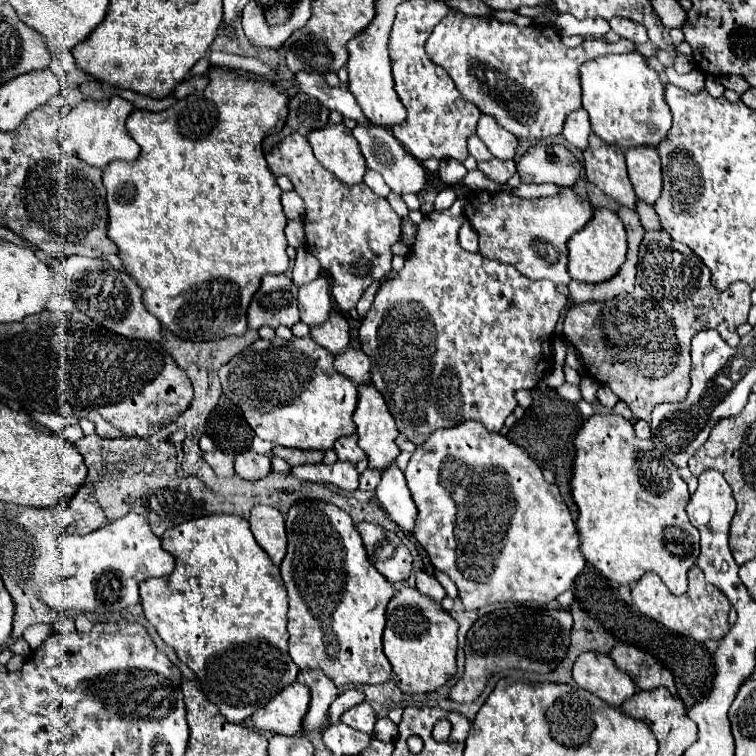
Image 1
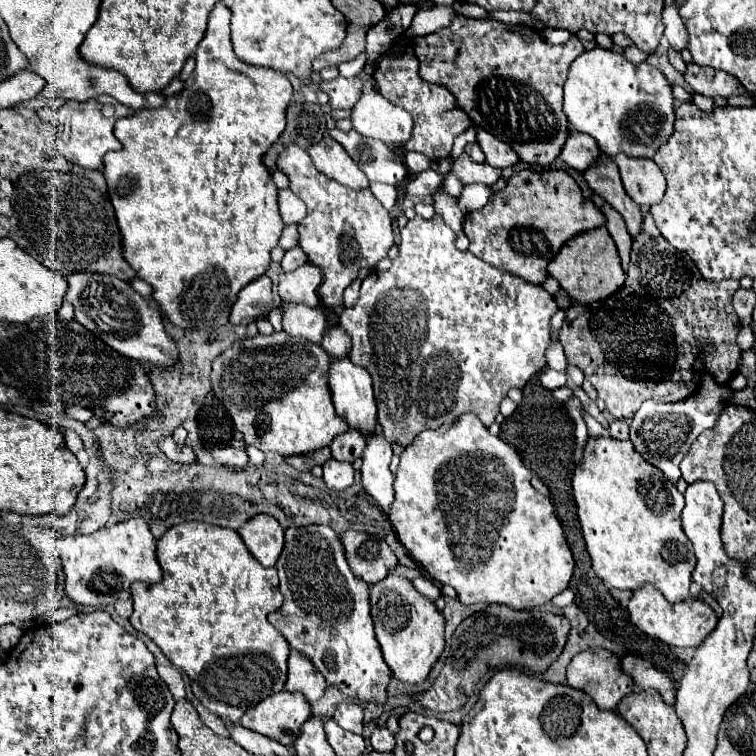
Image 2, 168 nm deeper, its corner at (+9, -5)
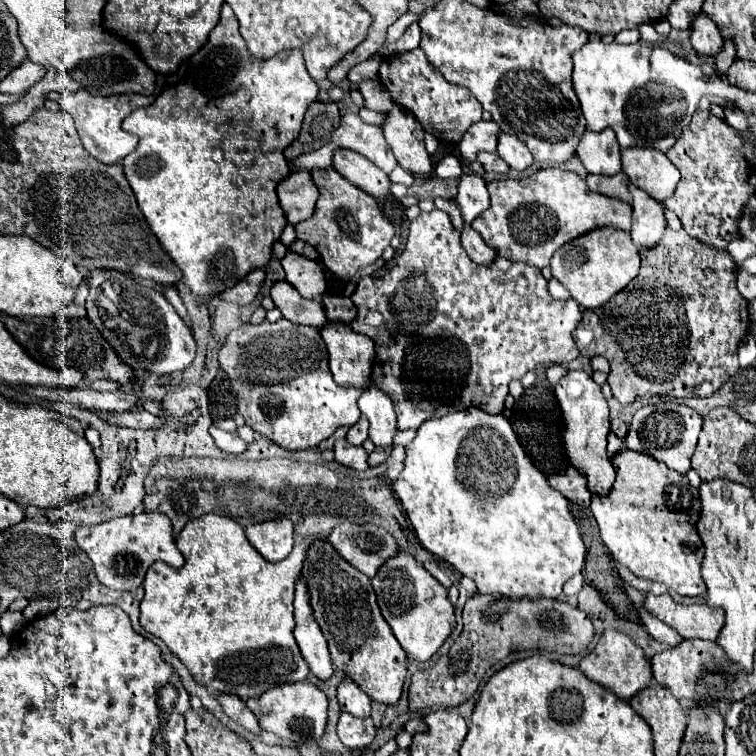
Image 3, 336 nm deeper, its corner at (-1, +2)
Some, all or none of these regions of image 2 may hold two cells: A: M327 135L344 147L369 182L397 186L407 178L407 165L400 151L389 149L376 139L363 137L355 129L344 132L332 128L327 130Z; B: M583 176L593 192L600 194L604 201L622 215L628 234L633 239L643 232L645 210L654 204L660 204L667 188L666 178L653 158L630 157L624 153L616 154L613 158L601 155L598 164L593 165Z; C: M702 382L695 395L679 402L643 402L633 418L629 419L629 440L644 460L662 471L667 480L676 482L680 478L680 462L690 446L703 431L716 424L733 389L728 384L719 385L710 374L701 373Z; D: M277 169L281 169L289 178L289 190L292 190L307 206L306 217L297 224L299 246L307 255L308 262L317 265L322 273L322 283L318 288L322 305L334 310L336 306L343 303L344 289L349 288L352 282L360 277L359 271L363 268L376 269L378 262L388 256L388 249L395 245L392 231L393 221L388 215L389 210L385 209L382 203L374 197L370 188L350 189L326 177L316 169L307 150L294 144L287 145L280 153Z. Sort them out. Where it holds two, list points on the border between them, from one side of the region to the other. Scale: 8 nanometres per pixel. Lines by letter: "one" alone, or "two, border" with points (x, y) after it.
A: one
B: two, border (613, 158), (612, 160), (617, 167), (623, 189), (645, 209)
C: one
D: one

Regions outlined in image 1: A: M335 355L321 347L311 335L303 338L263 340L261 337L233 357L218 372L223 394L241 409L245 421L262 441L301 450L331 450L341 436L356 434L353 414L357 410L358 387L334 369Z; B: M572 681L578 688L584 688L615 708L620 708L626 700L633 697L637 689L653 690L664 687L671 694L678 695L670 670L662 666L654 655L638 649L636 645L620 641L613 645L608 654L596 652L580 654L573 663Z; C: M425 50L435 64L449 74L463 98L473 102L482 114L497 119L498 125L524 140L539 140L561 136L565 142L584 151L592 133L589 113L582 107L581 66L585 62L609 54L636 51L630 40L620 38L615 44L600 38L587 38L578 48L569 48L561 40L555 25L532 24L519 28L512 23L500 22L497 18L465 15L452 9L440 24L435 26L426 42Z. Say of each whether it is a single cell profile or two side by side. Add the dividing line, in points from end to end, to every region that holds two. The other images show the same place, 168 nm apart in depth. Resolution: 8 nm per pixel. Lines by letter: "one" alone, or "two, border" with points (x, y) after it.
A: one
B: two, border (608, 654), (612, 662), (629, 676), (637, 688)
C: two, border (582, 107), (574, 109), (565, 118), (561, 128), (561, 135)

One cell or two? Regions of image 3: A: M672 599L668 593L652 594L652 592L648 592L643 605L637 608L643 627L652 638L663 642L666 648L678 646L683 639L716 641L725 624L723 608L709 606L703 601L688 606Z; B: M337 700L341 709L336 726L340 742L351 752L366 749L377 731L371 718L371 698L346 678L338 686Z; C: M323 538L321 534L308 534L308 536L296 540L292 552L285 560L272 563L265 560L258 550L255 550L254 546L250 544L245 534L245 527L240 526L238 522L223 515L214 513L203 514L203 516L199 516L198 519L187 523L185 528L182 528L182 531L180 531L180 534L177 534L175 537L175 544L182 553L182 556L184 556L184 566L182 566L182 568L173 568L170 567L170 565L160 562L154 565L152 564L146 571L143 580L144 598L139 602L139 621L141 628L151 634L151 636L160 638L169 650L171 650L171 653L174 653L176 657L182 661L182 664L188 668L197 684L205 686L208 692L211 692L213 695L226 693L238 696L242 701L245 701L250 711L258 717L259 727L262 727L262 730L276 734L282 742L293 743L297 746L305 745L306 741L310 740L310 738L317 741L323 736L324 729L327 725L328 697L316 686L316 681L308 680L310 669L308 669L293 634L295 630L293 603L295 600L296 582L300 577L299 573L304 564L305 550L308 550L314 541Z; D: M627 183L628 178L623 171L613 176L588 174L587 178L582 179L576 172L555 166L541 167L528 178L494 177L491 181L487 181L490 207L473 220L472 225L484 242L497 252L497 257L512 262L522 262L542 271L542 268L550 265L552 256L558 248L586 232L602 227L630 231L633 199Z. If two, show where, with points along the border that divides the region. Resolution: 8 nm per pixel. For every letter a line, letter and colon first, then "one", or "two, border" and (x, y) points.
A: two, border (641, 606), (669, 625), (682, 639)
B: two, border (341, 712), (346, 711), (358, 717), (370, 717)
C: two, border (307, 679), (277, 685), (245, 701)
D: two, border (585, 179), (585, 183), (594, 191), (620, 199), (631, 206)

